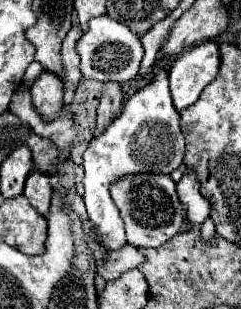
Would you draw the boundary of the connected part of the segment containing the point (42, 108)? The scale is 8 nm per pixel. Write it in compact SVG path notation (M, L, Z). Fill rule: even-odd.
M43 71L37 83L33 83L31 95L33 95L33 105L39 111L39 115L49 121L57 119L57 115L61 113L61 107L65 105L63 83L47 71Z

